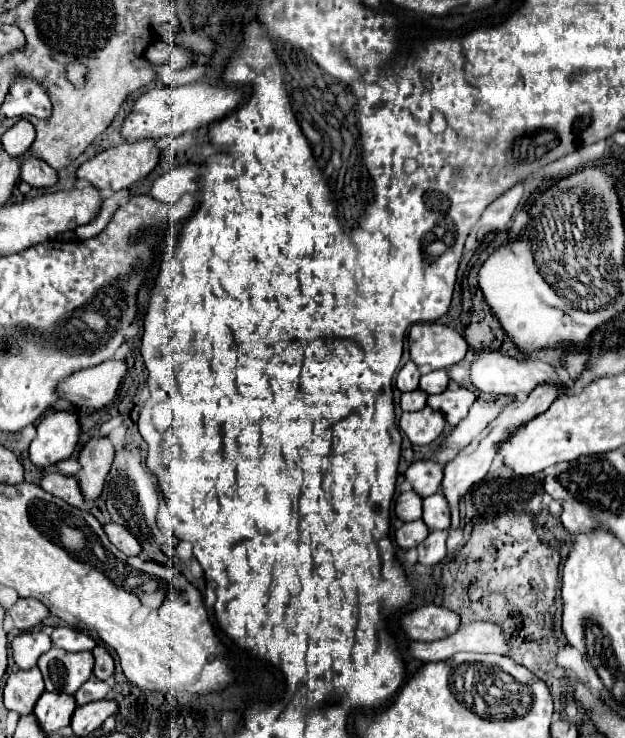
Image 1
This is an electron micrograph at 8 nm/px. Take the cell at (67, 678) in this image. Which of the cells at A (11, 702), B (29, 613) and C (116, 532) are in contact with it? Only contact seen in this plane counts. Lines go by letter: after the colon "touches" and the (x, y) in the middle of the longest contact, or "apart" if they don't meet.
A: touches (41, 677)
B: apart
C: apart

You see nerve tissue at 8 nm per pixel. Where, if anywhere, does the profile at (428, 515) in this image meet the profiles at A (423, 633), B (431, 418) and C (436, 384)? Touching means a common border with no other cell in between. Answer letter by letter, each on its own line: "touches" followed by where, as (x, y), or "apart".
A: apart
B: apart
C: apart

